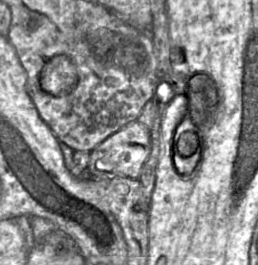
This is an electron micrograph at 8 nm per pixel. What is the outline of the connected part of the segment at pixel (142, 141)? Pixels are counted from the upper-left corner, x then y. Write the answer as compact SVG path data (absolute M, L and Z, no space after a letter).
M135 120L98 144L89 159L96 170L138 179L150 152L151 129Z

